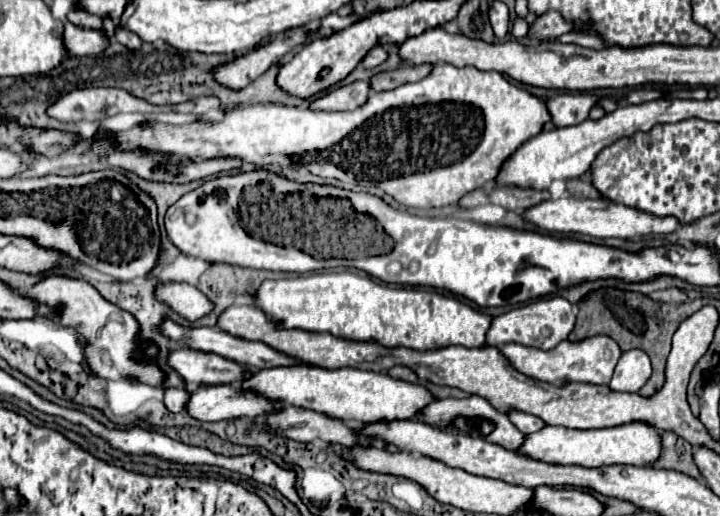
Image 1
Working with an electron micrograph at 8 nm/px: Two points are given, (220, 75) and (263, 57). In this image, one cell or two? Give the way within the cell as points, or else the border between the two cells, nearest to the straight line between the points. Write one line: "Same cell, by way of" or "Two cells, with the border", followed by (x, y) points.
Same cell, by way of (241, 72)

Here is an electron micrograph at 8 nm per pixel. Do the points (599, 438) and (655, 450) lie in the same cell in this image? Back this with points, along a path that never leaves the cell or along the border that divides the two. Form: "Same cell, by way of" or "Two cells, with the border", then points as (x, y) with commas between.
Same cell, by way of (624, 433)

